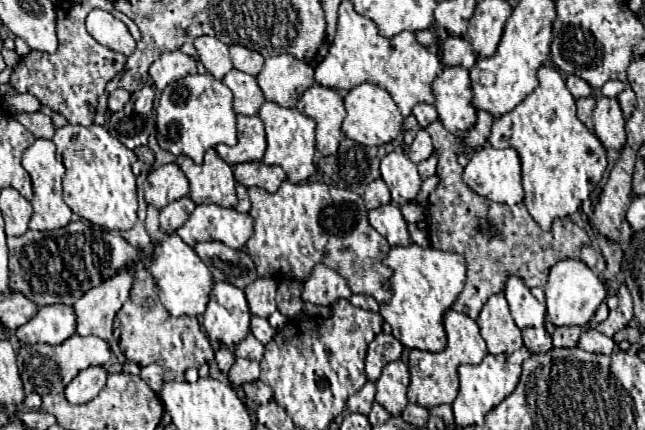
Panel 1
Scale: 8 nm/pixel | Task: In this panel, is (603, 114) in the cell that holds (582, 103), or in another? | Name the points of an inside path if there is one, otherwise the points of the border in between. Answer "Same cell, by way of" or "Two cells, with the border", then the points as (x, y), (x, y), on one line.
Two cells, with the border (594, 131), (593, 110), (596, 106), (596, 96)

